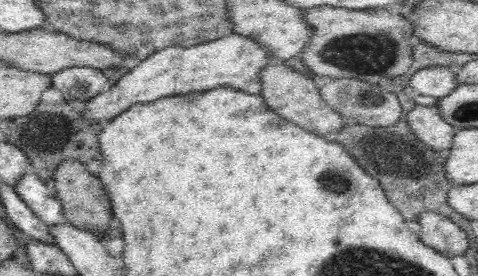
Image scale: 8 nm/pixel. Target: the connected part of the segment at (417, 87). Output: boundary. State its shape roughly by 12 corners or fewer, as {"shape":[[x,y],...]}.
{"shape":[[447,66],[416,71],[410,93],[445,97],[459,82]]}

